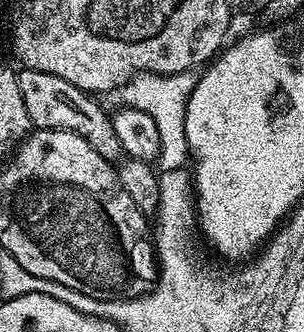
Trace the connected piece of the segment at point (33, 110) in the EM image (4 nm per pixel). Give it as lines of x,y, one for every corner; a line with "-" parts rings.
23,68
18,71
18,75
21,100
25,100
25,112
29,112
29,120
34,129
73,132
81,136
81,140
86,140
89,148
94,148
112,164
118,163
124,157
121,140
117,140
117,132
113,132
111,114
103,111
88,91
77,88
69,84
69,80
61,80
61,76
53,76
49,72

